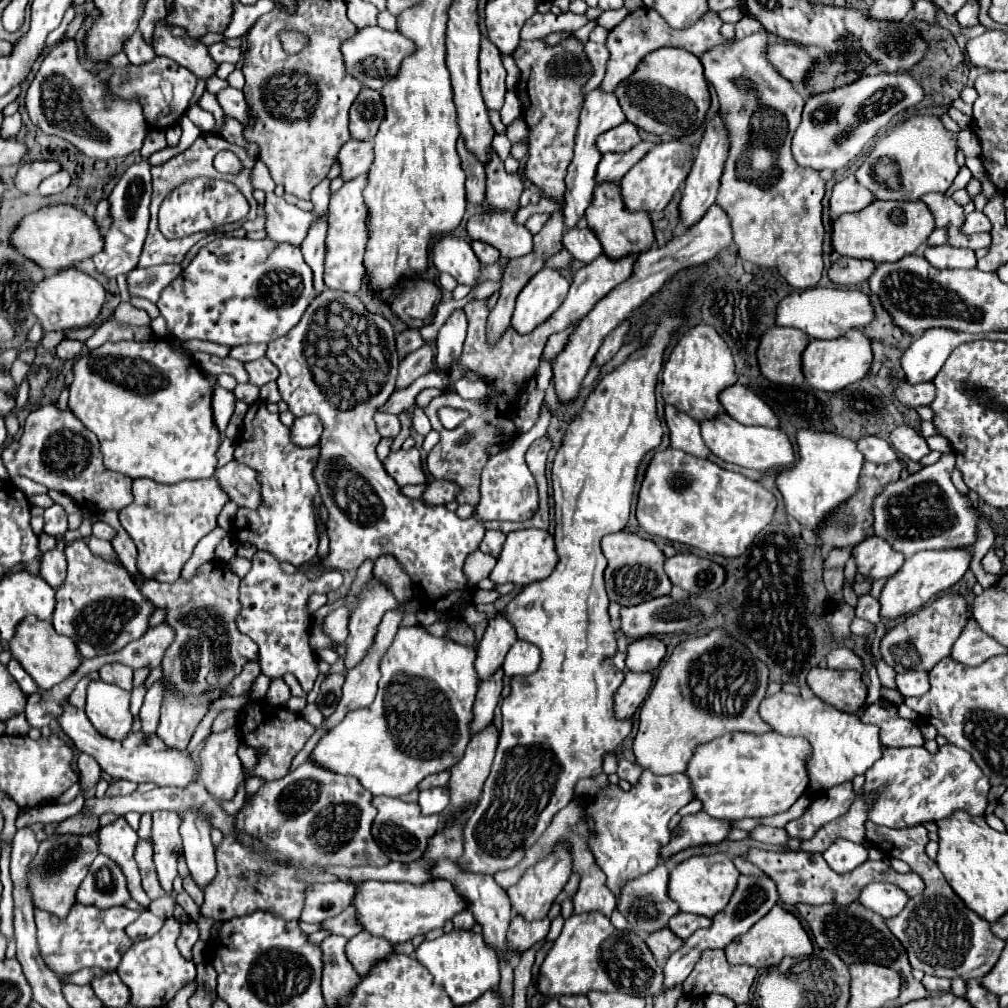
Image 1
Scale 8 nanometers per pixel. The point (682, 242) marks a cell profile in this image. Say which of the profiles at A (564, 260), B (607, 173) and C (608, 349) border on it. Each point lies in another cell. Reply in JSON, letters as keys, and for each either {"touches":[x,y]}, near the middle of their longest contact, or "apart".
{"A":"apart","B":"apart","C":{"touches":[604,339]}}

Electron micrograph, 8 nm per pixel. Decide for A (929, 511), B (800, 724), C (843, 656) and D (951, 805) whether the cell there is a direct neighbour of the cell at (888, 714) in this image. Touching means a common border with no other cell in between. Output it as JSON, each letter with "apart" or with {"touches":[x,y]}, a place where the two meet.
{"A":"apart","B":{"touches":[873,725]},"C":"apart","D":{"touches":[902,746]}}

